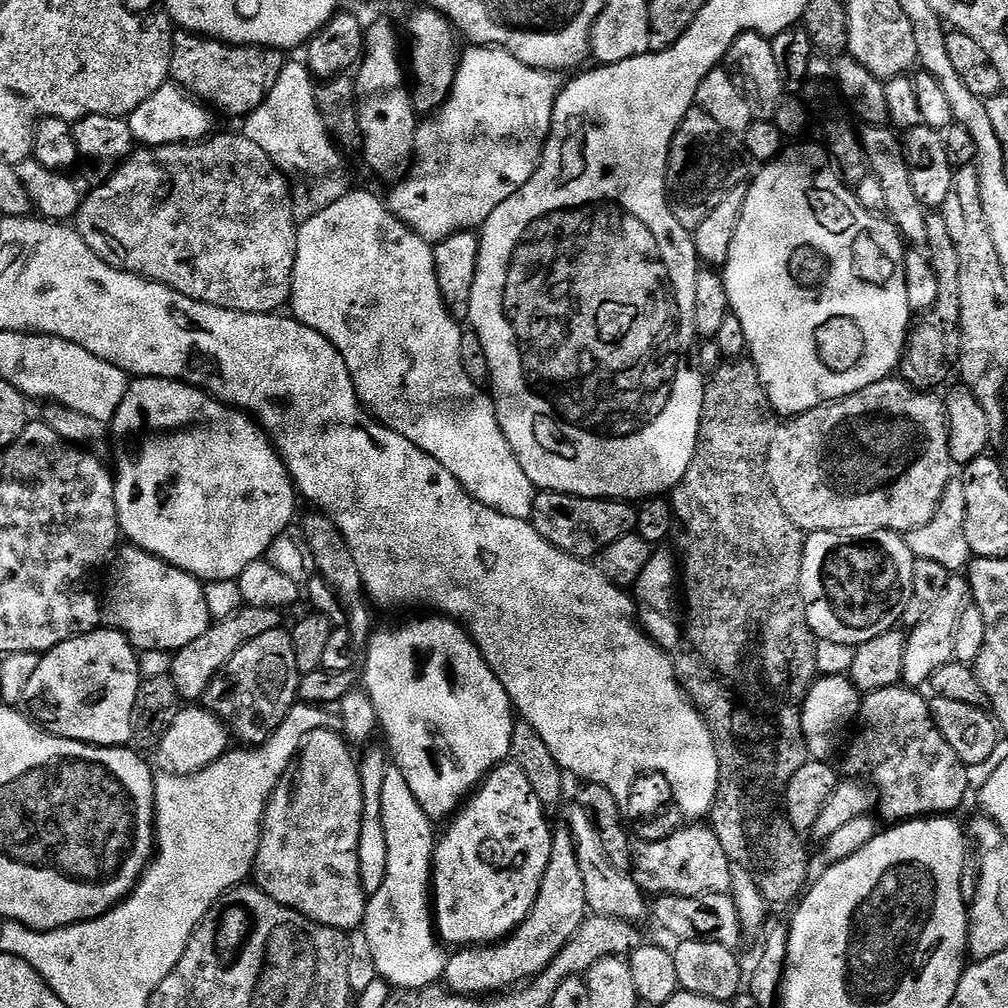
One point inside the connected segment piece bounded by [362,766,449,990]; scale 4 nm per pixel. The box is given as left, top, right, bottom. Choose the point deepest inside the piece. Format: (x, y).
(399, 926)

